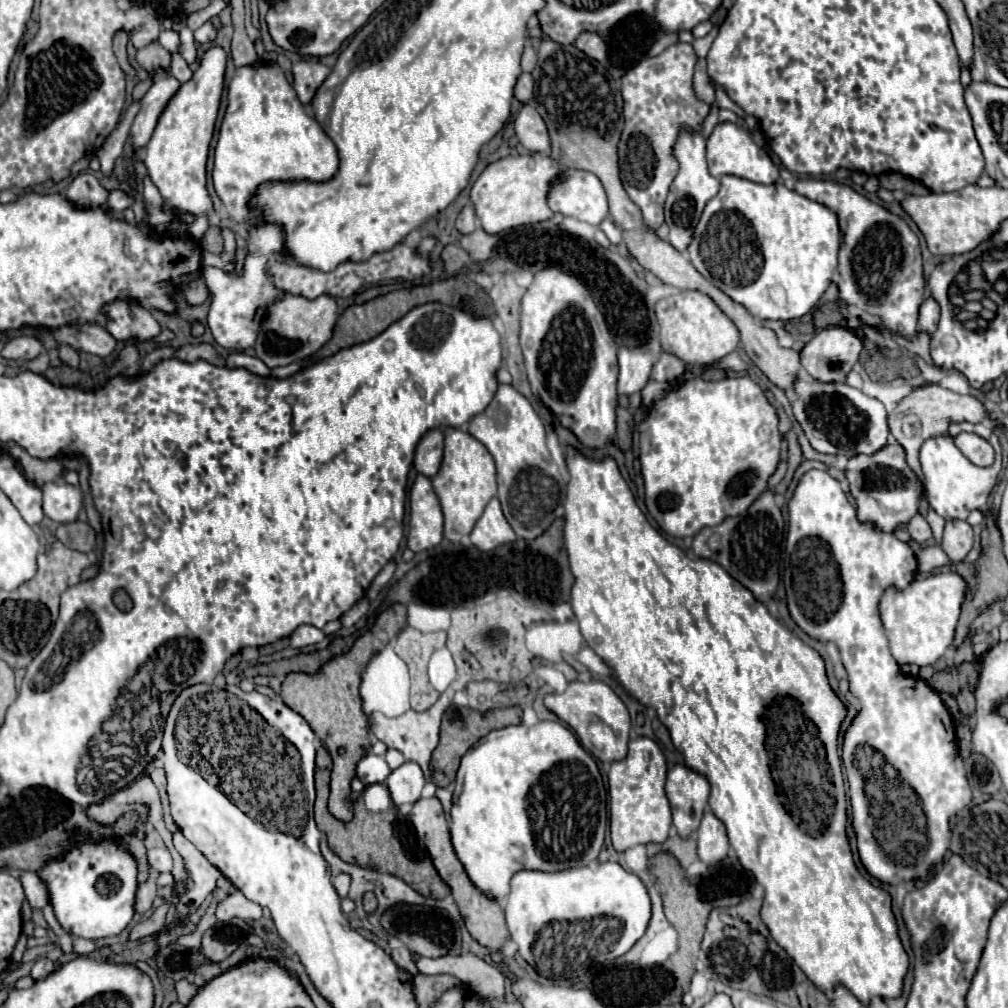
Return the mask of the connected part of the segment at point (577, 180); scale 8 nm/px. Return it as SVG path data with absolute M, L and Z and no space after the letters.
M565 168L549 186L547 204L553 212L599 224L607 216L607 196L599 178L585 170Z

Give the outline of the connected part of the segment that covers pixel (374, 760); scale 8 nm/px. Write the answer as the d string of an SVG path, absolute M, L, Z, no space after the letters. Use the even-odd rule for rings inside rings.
M367 752L355 766L355 772L357 772L357 778L369 786L369 784L377 784L377 782L385 782L387 774L391 772L391 768L387 766L387 762L373 754L373 752Z

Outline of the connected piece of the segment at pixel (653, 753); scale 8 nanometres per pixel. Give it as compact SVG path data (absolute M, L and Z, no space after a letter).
M635 738L629 742L629 754L621 762L613 762L609 770L609 826L611 842L617 852L625 852L637 844L663 844L671 828L671 808L665 796L667 760L649 738Z

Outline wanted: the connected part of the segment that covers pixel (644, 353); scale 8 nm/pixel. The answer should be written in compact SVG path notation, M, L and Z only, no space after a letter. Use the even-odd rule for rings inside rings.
M653 338L653 340L649 340L649 344L639 346L635 350L621 348L618 351L618 395L631 396L635 392L641 392L641 388L649 380L653 364L657 362L659 350L661 350L661 346L659 346L657 338Z

